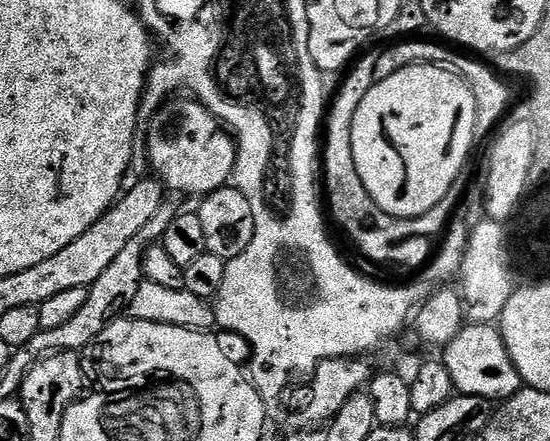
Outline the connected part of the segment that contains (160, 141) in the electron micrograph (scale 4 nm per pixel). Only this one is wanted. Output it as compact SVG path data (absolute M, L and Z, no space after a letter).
M172 97L150 121L146 136L148 159L152 162L155 178L169 192L203 197L220 187L229 186L236 169L237 144L222 126L195 97Z

